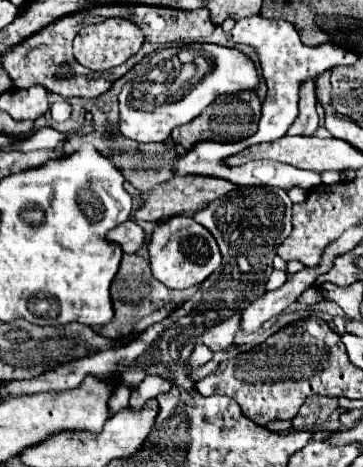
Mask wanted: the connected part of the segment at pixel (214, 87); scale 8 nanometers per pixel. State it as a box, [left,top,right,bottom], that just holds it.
[117,44,259,142]

